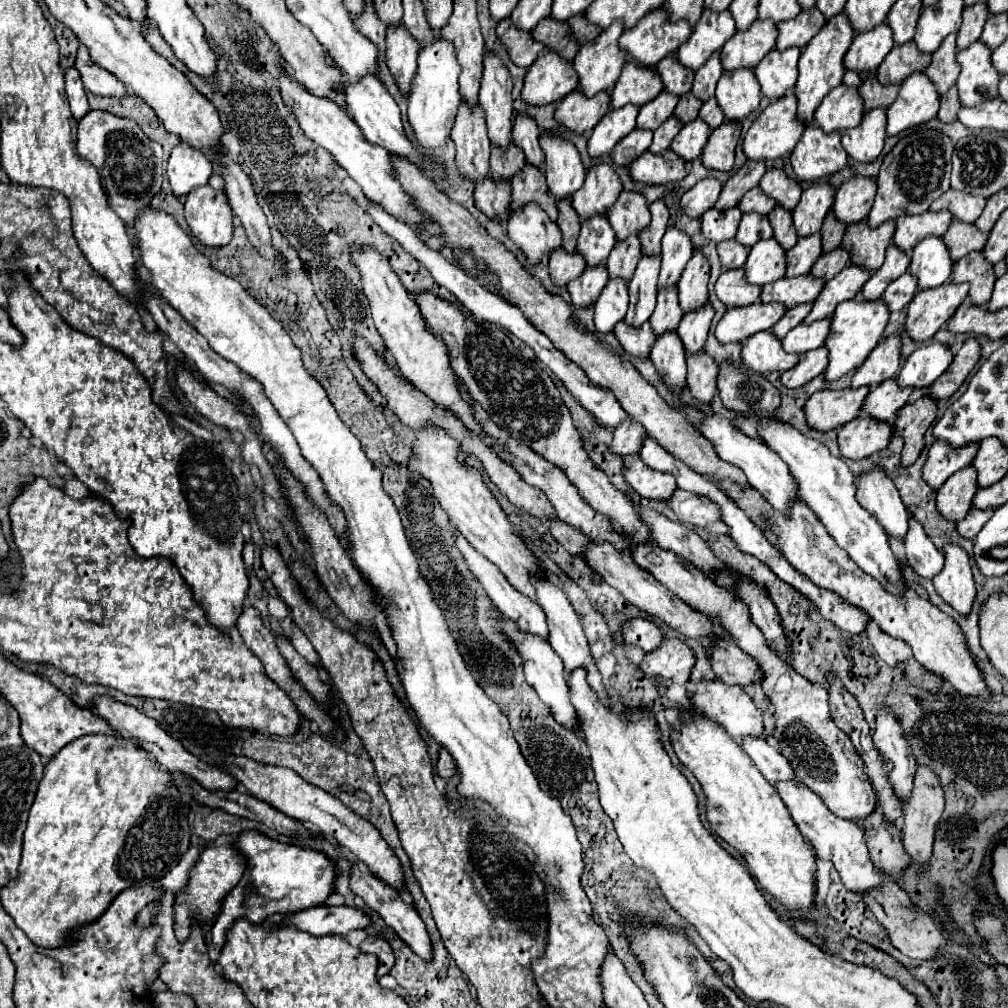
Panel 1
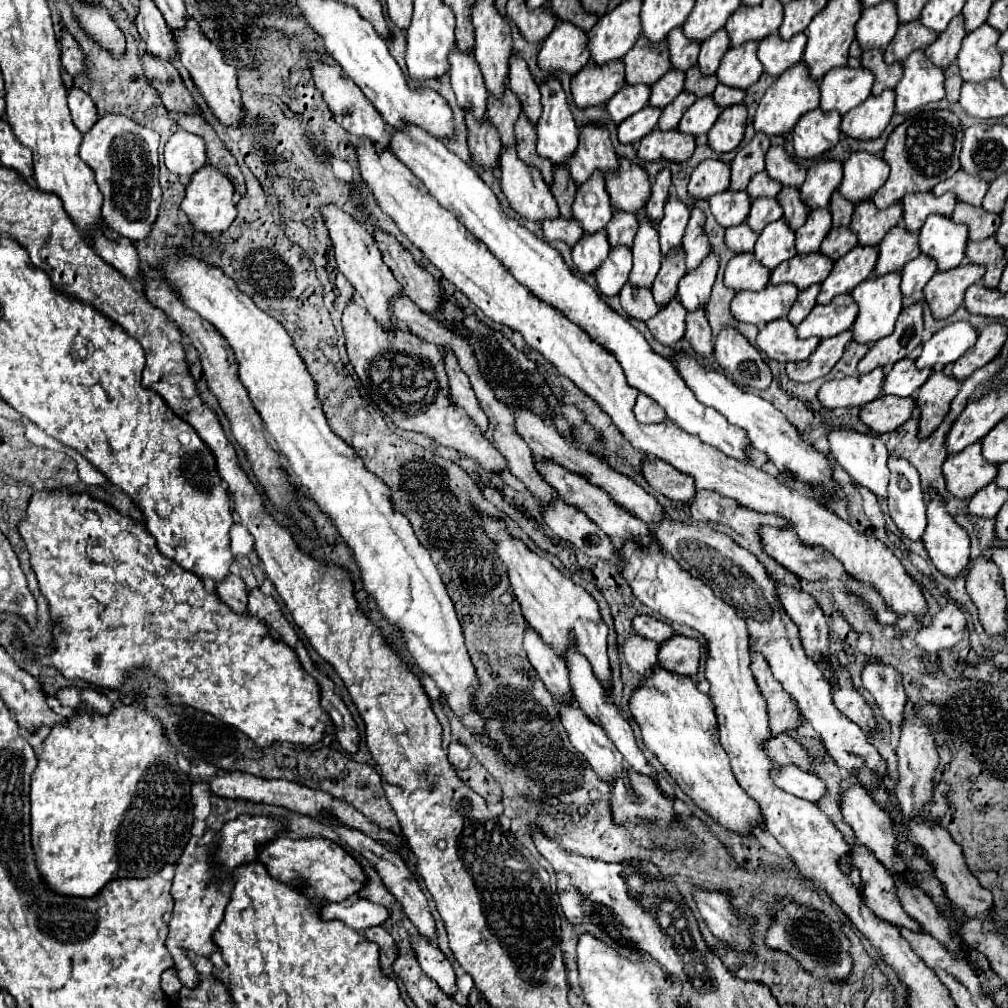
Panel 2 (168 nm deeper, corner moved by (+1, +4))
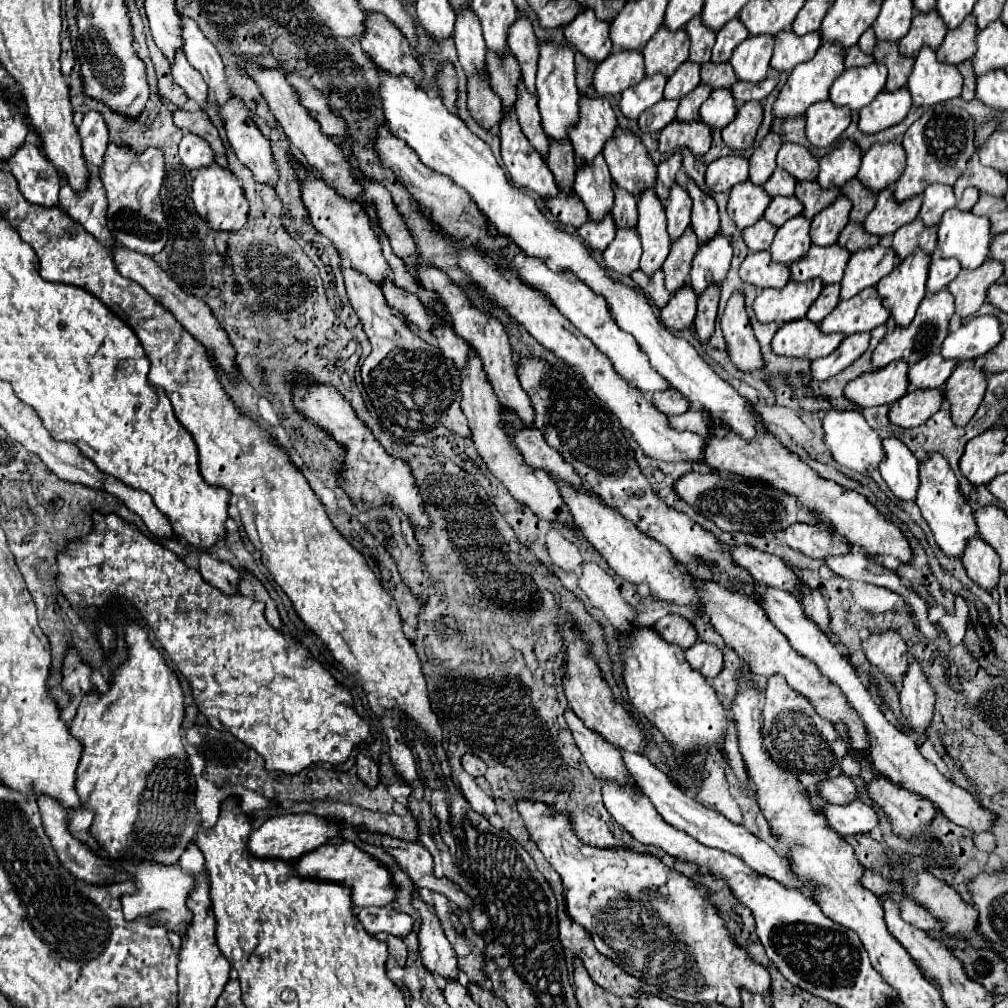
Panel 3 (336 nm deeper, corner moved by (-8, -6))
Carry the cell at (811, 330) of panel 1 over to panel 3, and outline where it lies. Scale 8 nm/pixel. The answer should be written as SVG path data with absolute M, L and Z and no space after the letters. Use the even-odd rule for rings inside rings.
M866 288L858 292L846 302L838 302L838 306L822 320L820 332L832 334L840 332L844 336L870 332L872 328L886 324L888 310L880 304L880 296L876 296L876 288Z

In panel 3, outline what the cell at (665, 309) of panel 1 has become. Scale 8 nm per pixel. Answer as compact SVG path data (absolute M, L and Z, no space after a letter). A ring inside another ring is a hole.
M688 228L688 232L684 232L684 236L676 240L676 244L672 244L668 260L662 268L666 276L666 290L670 294L676 294L680 288L686 286L696 252L698 252L696 234L692 232L692 228Z

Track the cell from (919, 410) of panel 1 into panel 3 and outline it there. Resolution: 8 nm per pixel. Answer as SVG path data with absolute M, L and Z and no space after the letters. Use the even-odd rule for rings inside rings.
M974 362L958 364L944 386L944 398L950 402L952 422L966 426L982 402L986 390L986 376L974 368Z

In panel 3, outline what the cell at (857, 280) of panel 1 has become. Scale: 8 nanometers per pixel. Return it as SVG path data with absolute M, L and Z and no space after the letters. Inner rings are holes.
M876 246L850 256L844 278L840 282L840 300L848 300L868 286L876 286L884 276L896 268L896 254L892 248Z

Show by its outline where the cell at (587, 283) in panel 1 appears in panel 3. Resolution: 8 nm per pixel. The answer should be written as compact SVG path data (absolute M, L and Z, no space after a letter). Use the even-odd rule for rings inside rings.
M606 216L602 222L592 222L590 220L590 224L580 226L578 234L584 242L588 242L588 248L604 252L616 236L616 226L614 226L612 216Z

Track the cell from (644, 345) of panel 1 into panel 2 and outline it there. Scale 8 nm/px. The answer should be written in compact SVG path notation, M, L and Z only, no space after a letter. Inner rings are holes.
M627 282L627 286L623 286L619 296L621 296L621 304L623 304L625 312L633 318L649 320L651 316L655 316L659 312L659 306L655 304L651 290L639 290Z

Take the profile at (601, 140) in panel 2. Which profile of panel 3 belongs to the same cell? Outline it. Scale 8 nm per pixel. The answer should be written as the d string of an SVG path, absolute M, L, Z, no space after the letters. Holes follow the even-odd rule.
M580 96L580 124L570 134L576 158L584 166L590 166L594 158L604 150L604 144L614 136L616 128L618 120L608 100L590 100Z

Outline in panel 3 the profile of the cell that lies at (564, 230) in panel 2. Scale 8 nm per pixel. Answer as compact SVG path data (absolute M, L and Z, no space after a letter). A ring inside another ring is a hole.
M560 192L556 198L548 200L546 204L548 204L548 210L552 212L552 216L556 218L556 222L560 222L562 226L580 228L582 224L588 222L588 212L580 204L580 200L574 192L568 196L564 196L564 192Z

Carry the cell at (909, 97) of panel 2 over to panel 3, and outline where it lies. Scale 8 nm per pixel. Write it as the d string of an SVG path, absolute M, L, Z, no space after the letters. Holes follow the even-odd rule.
M924 46L914 62L908 90L914 106L934 106L960 96L962 76L956 66L940 64L936 52Z

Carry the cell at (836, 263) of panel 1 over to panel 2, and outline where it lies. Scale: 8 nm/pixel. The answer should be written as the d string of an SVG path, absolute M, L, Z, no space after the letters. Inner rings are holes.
M831 228L821 244L821 254L829 256L831 260L839 260L851 248L857 246L857 236L849 228Z

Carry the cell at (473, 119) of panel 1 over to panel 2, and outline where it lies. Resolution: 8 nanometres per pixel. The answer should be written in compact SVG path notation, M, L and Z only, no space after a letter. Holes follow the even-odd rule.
M457 46L451 50L451 86L455 90L457 102L463 110L471 108L475 118L485 116L485 106L487 106L487 88L483 82L483 74L479 70L479 64L475 62L475 54L463 54Z

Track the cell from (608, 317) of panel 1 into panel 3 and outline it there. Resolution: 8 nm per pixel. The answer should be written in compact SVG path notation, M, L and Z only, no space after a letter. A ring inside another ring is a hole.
M618 228L608 252L604 252L604 266L612 272L618 272L618 276L632 276L632 272L640 268L640 256L642 246L638 232Z

